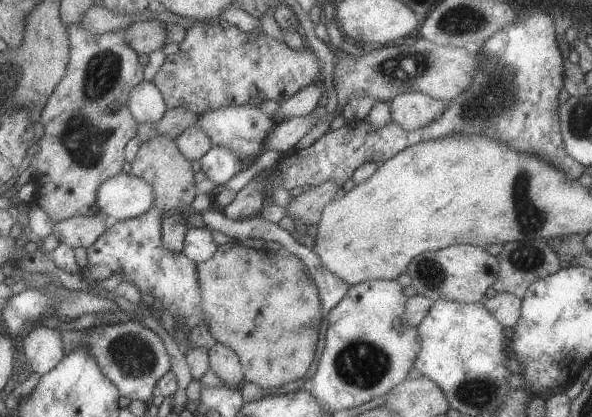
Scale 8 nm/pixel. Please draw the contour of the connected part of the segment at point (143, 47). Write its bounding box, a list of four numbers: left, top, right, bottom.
[123,19,166,54]

